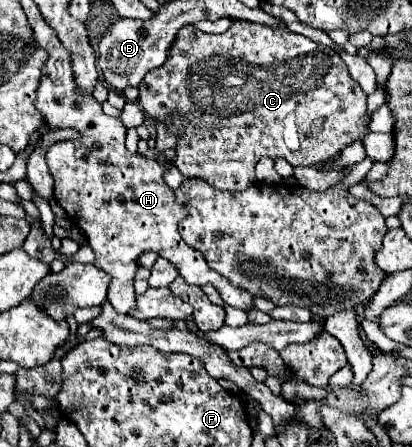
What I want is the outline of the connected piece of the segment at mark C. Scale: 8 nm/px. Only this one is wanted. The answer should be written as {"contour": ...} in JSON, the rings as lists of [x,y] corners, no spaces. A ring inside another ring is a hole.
{"contour":[[[236,19],[232,21],[230,29],[222,35],[208,35],[198,31],[194,25],[188,25],[184,29],[180,29],[168,59],[164,65],[160,65],[160,69],[152,69],[152,73],[146,73],[144,81],[138,85],[138,105],[140,109],[152,117],[154,121],[162,121],[166,125],[172,123],[172,115],[174,113],[182,113],[188,119],[188,127],[184,127],[180,131],[180,139],[176,143],[176,159],[174,165],[176,169],[186,175],[186,177],[202,177],[206,179],[210,185],[224,189],[224,191],[244,191],[250,185],[257,183],[255,174],[256,163],[260,161],[260,157],[286,157],[290,165],[302,165],[302,167],[318,167],[328,163],[330,159],[334,159],[344,147],[348,147],[350,143],[354,143],[356,139],[362,139],[368,133],[366,127],[366,95],[362,91],[362,87],[350,77],[346,63],[340,59],[340,55],[330,49],[324,47],[320,43],[314,43],[312,39],[298,35],[294,31],[288,31],[286,27],[268,27],[268,25],[260,25],[260,23],[252,23],[252,21],[244,21],[244,19]]]}

